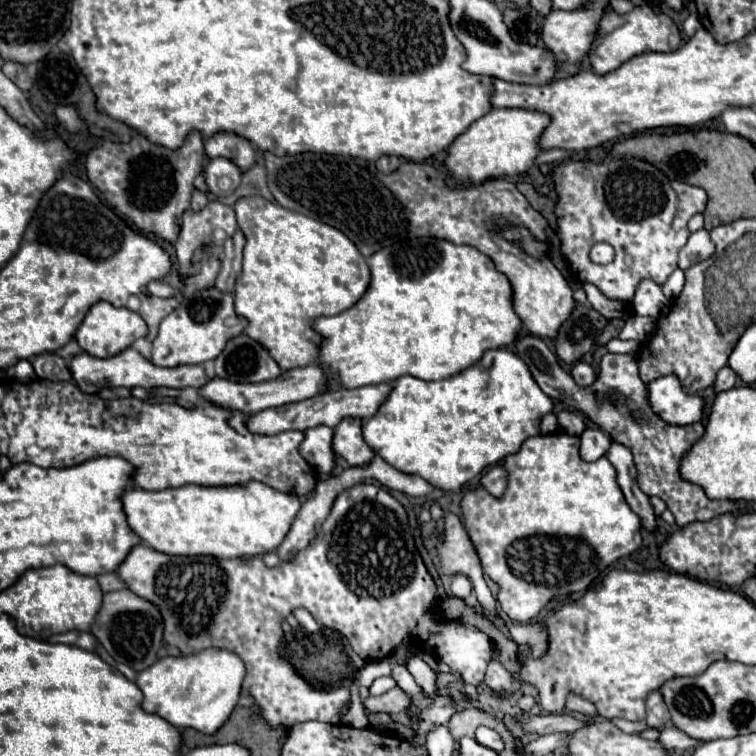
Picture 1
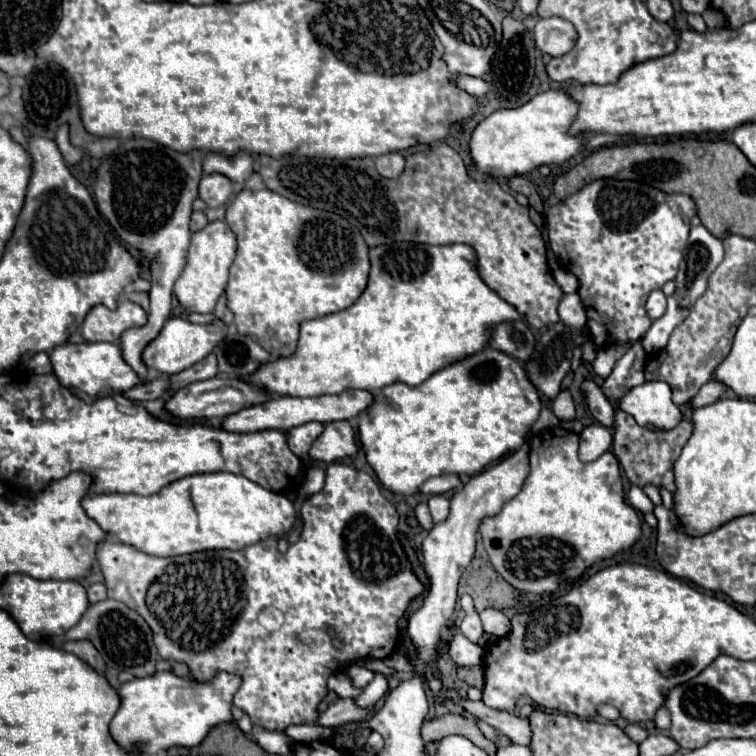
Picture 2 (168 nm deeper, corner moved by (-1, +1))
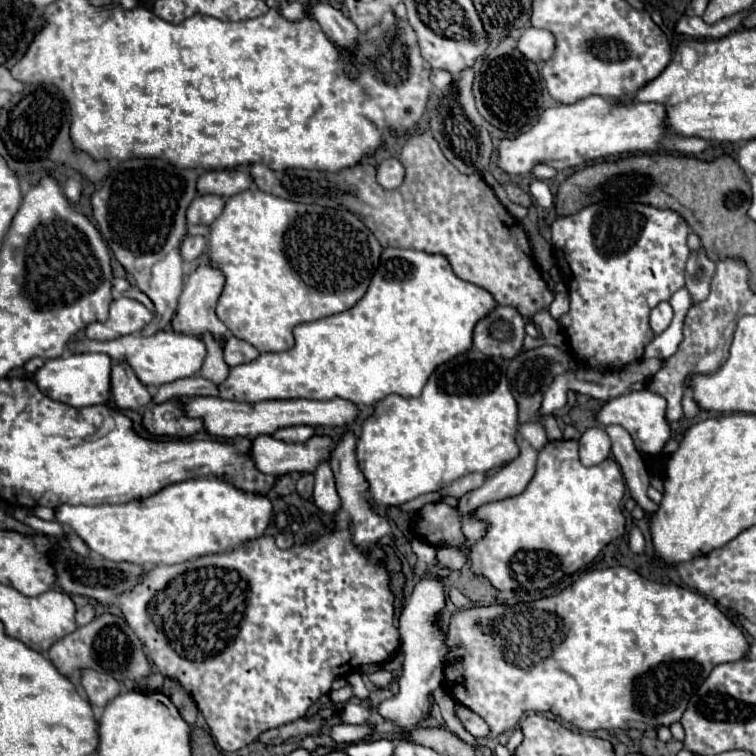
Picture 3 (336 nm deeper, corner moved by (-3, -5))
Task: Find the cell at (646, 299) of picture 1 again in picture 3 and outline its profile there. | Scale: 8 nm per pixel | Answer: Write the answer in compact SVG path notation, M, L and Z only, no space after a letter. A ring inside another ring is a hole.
M660 302L650 314L650 328L652 328L652 332L658 336L660 332L664 332L668 328L670 320L672 320L672 306L668 302Z

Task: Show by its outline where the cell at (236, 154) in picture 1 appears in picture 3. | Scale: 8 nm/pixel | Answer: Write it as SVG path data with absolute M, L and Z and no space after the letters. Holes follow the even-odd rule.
M208 170L198 180L198 194L214 194L230 198L252 184L248 172L242 170Z

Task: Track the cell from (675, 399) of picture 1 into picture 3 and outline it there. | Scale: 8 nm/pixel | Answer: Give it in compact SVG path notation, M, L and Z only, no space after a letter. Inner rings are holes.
M640 390L640 392L628 392L618 398L612 398L602 404L602 408L596 412L596 420L602 426L618 424L622 426L634 440L636 450L642 456L656 456L664 448L664 444L670 438L670 426L666 422L666 400L658 394L652 394L650 390Z

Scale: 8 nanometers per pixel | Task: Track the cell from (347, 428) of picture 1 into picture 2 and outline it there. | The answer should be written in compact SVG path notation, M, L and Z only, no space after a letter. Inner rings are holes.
M330 422L324 426L324 432L310 448L310 456L314 460L336 462L342 458L352 458L358 454L358 444L354 438L354 428L350 422Z

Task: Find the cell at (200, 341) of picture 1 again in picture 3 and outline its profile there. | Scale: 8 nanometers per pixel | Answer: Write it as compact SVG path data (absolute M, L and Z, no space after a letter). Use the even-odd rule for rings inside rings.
M160 330L152 336L142 336L142 334L130 334L122 336L110 342L96 342L96 340L74 340L68 344L70 352L82 354L82 352L104 352L108 354L114 362L126 362L130 368L136 372L138 380L146 386L162 386L180 378L190 378L196 376L202 368L202 362L206 358L206 346L200 338L196 336L184 336L176 332L166 332Z

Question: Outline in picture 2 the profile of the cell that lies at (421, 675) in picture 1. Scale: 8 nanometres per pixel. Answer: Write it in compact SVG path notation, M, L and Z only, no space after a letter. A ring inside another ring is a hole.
M454 694L454 702L458 706L462 706L468 714L476 716L478 720L484 720L490 726L498 728L512 742L530 744L532 728L530 728L530 720L528 718L520 718L520 716L516 716L512 712L504 712L504 710L494 710L494 708L486 706L484 702L472 702L468 698L462 698L460 694Z

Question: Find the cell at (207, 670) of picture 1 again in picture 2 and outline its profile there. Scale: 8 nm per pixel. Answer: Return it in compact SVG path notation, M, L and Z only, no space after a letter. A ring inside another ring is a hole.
M170 670L134 678L118 690L124 700L110 722L112 738L128 750L136 746L140 754L156 754L170 746L198 746L216 724L232 720L232 696L240 684L240 676L230 672L218 672L208 682L180 678Z

